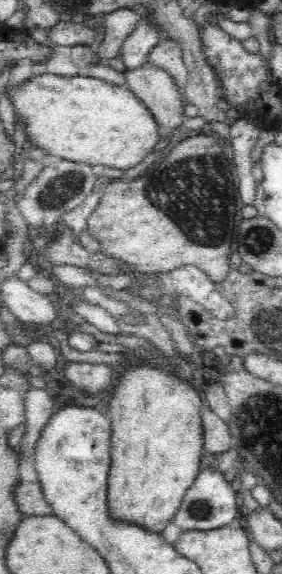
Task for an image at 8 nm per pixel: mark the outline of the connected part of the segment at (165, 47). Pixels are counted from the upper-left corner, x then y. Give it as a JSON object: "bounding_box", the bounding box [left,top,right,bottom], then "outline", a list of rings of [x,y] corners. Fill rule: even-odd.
{"bounding_box":[147,38,190,93],"outline":[[[171,38],[166,41],[160,40],[148,53],[147,62],[169,73],[176,87],[180,88],[181,93],[183,93],[183,88],[188,83],[190,74],[183,62],[180,44],[177,41]]]}

